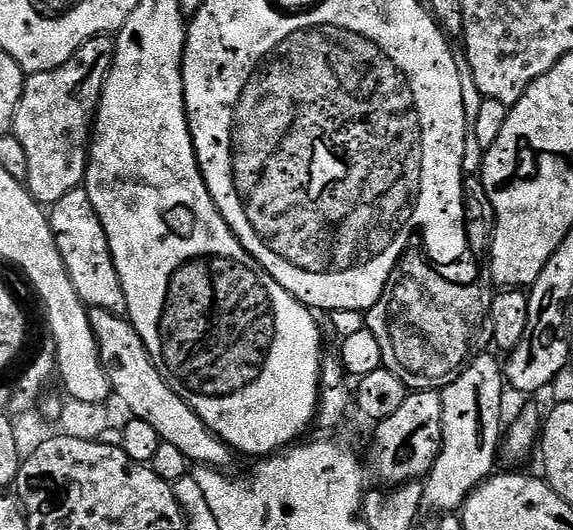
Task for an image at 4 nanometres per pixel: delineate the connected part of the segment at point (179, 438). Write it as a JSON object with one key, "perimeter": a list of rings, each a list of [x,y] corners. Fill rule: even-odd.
{"perimeter":[[[94,309],[90,311],[90,324],[98,342],[98,356],[110,382],[110,390],[131,411],[129,414],[152,425],[161,442],[176,445],[176,449],[180,449],[191,464],[229,468],[229,463],[236,459],[235,452],[213,435],[194,410],[166,384],[129,318],[112,311]]]}

